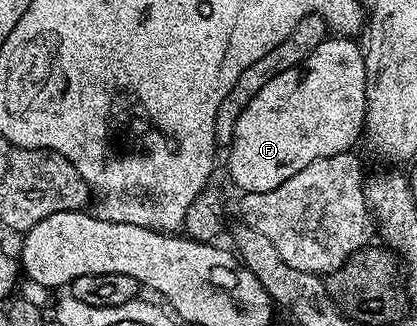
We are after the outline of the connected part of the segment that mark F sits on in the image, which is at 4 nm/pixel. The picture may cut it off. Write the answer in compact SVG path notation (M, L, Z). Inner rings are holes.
M328 38L321 41L317 50L313 50L313 54L309 54L309 58L305 58L297 66L269 78L269 82L265 82L265 86L261 86L261 90L257 90L257 94L253 94L253 98L249 98L249 106L245 106L245 110L241 110L241 118L237 118L237 126L233 130L233 138L229 145L231 153L227 156L227 168L231 171L231 180L239 187L240 193L277 190L277 186L281 186L281 182L285 182L285 178L293 178L293 174L297 174L297 170L305 170L305 166L309 166L309 162L313 162L317 158L329 158L333 154L349 152L356 147L354 144L361 140L365 132L367 99L365 98L363 48L360 45L355 45L351 40L354 39Z

